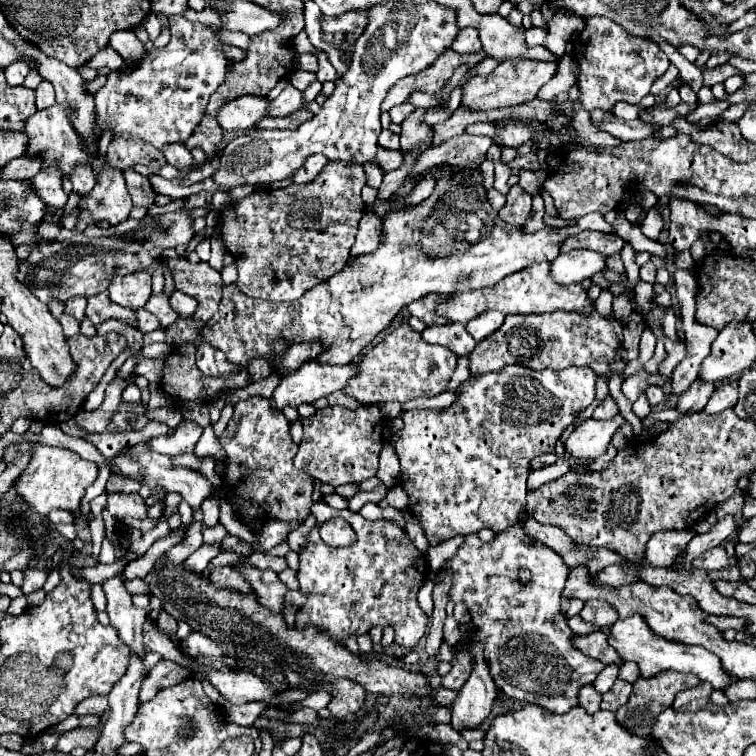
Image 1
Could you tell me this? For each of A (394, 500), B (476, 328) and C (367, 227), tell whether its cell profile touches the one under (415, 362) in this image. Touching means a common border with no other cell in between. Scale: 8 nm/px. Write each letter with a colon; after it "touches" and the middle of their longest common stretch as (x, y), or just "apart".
A: apart
B: apart
C: apart

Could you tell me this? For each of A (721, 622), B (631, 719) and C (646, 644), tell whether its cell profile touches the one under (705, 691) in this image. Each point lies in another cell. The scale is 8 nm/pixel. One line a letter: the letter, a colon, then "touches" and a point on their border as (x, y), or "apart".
A: apart
B: touches (683, 689)
C: touches (708, 683)

